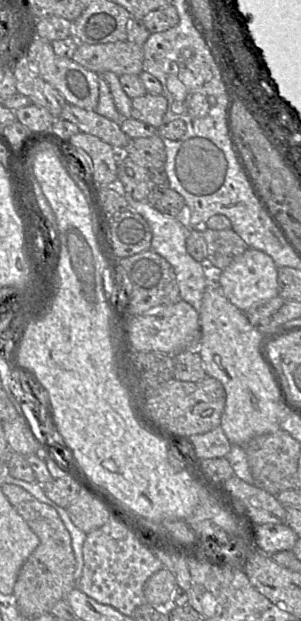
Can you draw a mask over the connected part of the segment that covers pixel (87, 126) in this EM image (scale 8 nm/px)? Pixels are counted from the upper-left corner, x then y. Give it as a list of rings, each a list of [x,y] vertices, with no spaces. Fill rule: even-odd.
[[[66,103],[59,118],[72,122],[81,132],[100,138],[117,151],[123,151],[130,140],[121,130],[120,125],[98,114],[95,110],[87,110]]]

